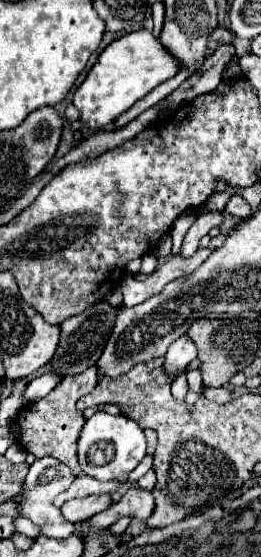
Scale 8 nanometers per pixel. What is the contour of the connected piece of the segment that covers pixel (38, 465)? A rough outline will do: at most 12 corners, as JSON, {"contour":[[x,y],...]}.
{"contour":[[54,457],[36,459],[24,483],[20,515],[46,537],[76,531],[52,491],[74,483],[68,465]]}

